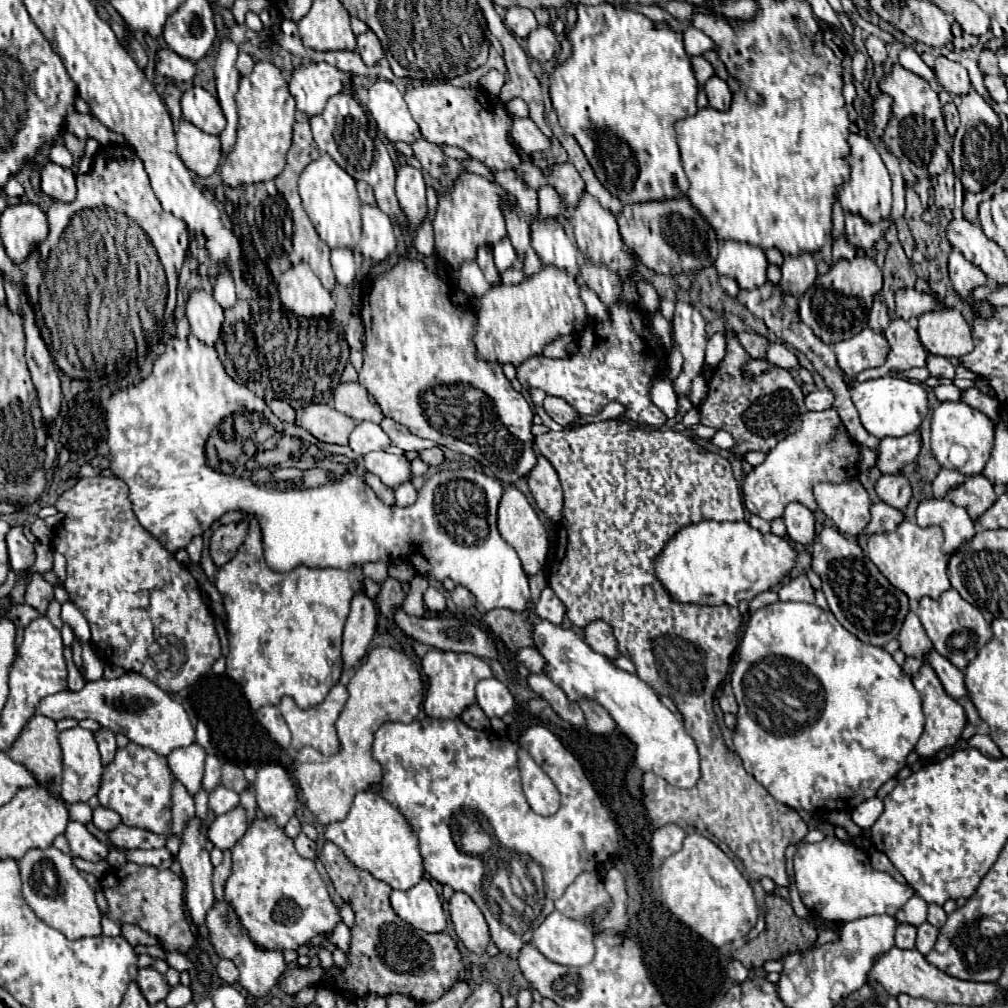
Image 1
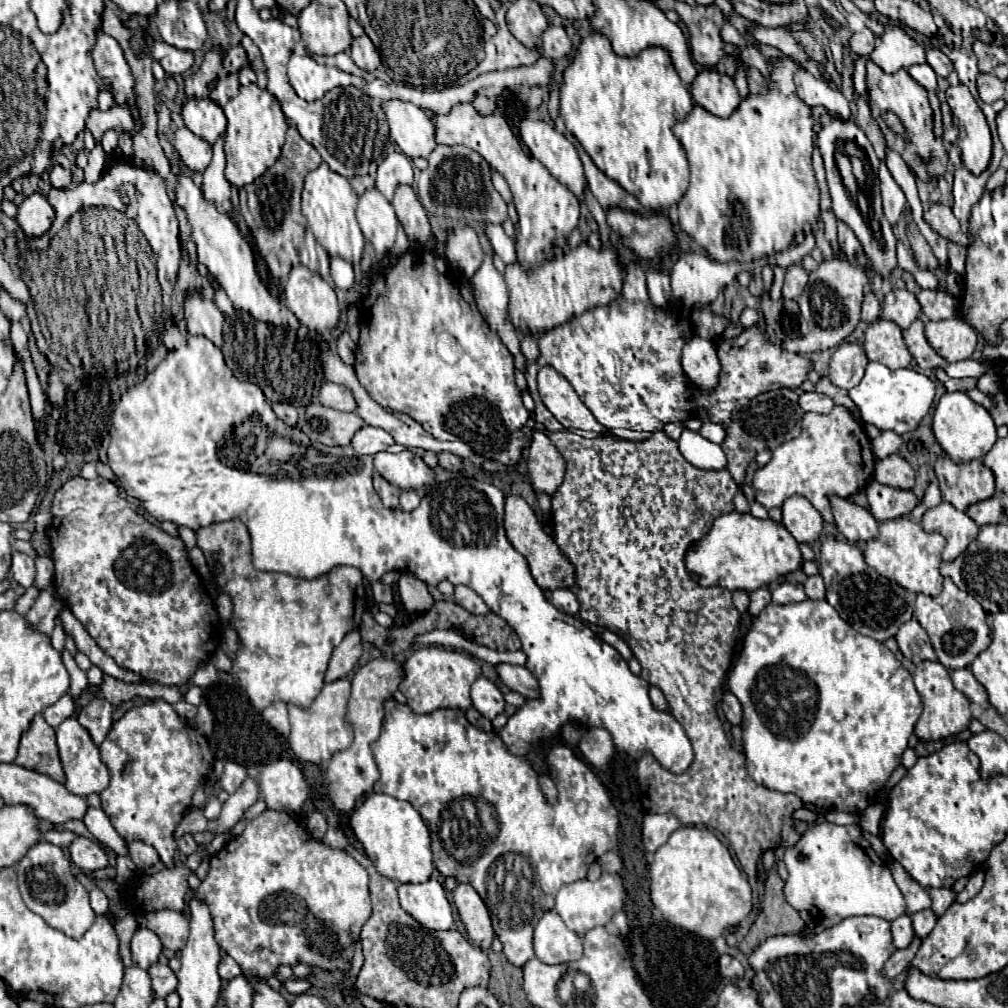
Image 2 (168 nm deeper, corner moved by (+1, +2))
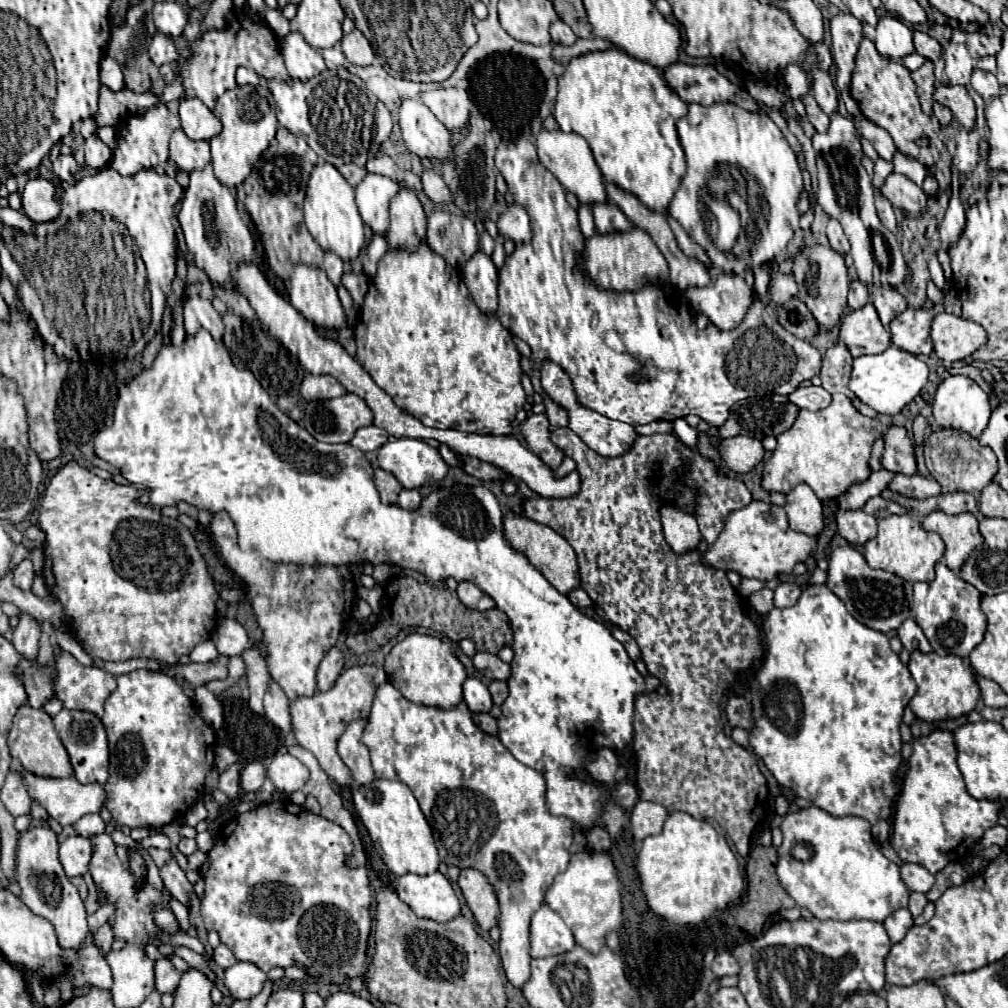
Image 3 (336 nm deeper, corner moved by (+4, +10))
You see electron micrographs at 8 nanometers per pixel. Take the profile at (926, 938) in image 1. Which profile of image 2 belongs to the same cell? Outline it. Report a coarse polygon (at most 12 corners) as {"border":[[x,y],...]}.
{"border":[[932,909],[912,913],[916,935],[922,939],[936,925]]}

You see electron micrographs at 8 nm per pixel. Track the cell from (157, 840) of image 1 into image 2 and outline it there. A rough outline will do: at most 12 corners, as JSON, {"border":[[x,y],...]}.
{"border":[[128,843],[128,855],[140,871],[160,861],[152,845]]}

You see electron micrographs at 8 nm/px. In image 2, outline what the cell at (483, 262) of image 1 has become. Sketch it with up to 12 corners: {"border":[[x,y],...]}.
{"border":[[472,227],[446,233],[444,253],[472,277],[484,251]]}

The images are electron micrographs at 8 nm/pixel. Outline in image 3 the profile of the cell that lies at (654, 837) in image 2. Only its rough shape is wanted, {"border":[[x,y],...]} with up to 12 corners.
{"border":[[637,801],[631,811],[633,837],[661,833],[669,813],[663,805]]}

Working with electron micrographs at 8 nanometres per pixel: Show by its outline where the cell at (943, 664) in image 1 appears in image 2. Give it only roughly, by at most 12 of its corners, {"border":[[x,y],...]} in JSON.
{"border":[[968,669],[950,671],[956,689],[988,709],[988,693]]}

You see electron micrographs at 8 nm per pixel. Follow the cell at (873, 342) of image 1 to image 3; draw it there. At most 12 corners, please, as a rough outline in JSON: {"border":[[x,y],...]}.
{"border":[[835,343],[823,355],[821,381],[829,393],[847,393],[853,357]]}

